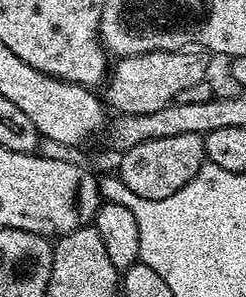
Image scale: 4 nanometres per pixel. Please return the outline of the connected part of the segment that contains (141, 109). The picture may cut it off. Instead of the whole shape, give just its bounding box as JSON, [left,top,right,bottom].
[106,51,208,115]

